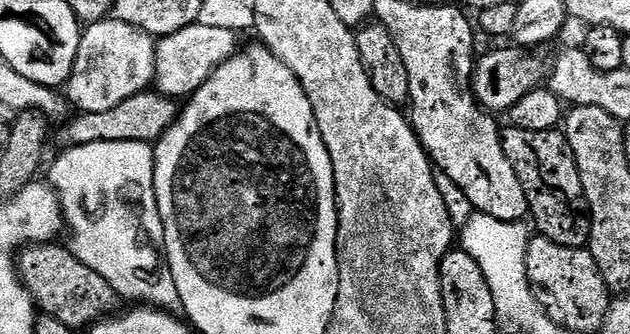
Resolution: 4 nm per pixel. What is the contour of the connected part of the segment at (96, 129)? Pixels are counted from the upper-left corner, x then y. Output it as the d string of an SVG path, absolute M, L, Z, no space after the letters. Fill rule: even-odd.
M150 88L144 90L142 94L136 94L123 100L123 104L115 104L115 108L110 108L107 112L78 113L73 116L77 118L71 119L72 117L70 117L64 123L66 126L61 130L62 147L99 144L100 142L148 142L155 144L165 135L165 129L176 119L178 113L179 106L174 99Z

